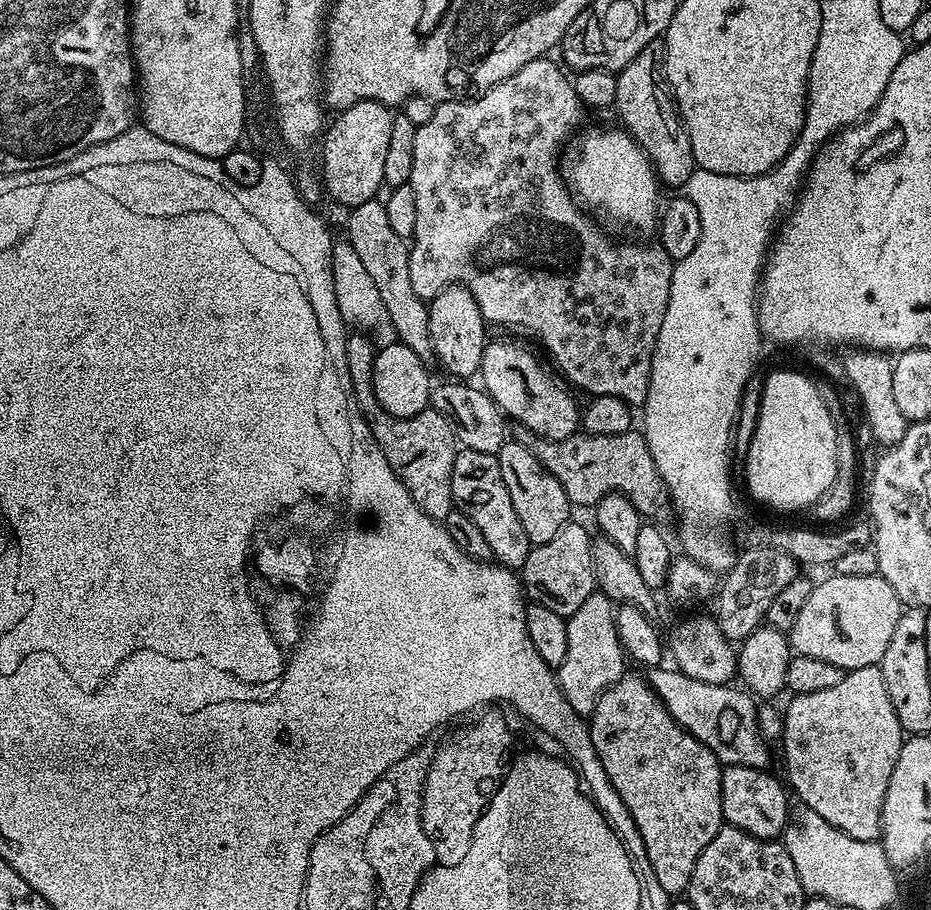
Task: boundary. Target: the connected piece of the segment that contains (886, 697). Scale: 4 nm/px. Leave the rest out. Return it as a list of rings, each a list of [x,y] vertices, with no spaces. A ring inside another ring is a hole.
[[[871,664],[870,666],[862,666],[845,671],[842,682],[838,682],[835,686],[829,686],[826,690],[818,690],[814,694],[802,694],[801,696],[793,695],[792,701],[788,704],[788,709],[783,709],[784,730],[782,735],[782,743],[784,742],[784,768],[788,771],[787,783],[792,783],[791,791],[796,791],[795,799],[801,804],[805,804],[810,810],[814,810],[814,814],[826,818],[826,822],[830,822],[830,826],[834,826],[838,830],[842,830],[846,834],[850,834],[850,838],[858,838],[859,840],[879,841],[882,836],[882,825],[884,822],[884,799],[886,798],[886,790],[890,786],[890,774],[894,774],[894,766],[900,757],[900,751],[906,739],[906,733],[902,725],[898,722],[898,714],[894,714],[894,706],[890,702],[890,694],[886,694],[886,678],[882,678],[882,670],[879,666]]]

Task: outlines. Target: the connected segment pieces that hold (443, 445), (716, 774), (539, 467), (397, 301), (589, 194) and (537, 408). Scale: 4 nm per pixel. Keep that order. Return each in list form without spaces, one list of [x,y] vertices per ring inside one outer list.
[[[349,335],[346,339],[346,366],[350,370],[352,392],[360,413],[372,428],[374,438],[386,454],[386,462],[394,474],[408,487],[410,498],[431,520],[442,522],[454,511],[452,502],[452,471],[458,451],[458,441],[450,422],[442,414],[425,410],[410,418],[392,416],[378,402],[372,385],[372,363],[377,354],[373,341],[367,335]]]
[[[626,674],[600,695],[598,706],[590,717],[590,731],[592,745],[602,762],[602,770],[606,770],[606,778],[614,786],[618,798],[622,798],[626,810],[630,810],[630,818],[634,818],[642,834],[642,846],[646,846],[646,858],[650,858],[650,870],[654,870],[658,886],[669,894],[687,893],[702,850],[710,846],[710,838],[714,838],[725,823],[720,797],[720,760],[705,744],[698,742],[698,738],[674,722],[643,675]]]
[[[505,442],[498,453],[502,466],[502,482],[506,482],[506,490],[510,490],[510,502],[514,502],[514,514],[518,514],[518,522],[522,522],[522,530],[526,530],[529,545],[550,542],[562,526],[569,523],[570,505],[566,498],[566,490],[550,474],[550,470],[524,444]]]
[[[379,199],[367,200],[355,205],[348,216],[348,235],[346,240],[352,244],[355,253],[363,263],[364,269],[370,274],[375,289],[389,315],[389,322],[396,331],[399,343],[410,346],[414,354],[421,358],[430,352],[428,338],[428,304],[414,294],[414,286],[410,286],[410,258],[408,257],[409,241],[398,238],[390,227],[386,210]]]
[[[596,128],[581,138],[580,153],[572,164],[572,173],[566,176],[567,187],[571,195],[585,209],[593,208],[594,211],[601,212],[606,219],[613,220],[616,224],[629,224],[632,228],[655,229],[662,211],[662,199],[660,200],[662,185],[648,156],[640,149],[640,145],[628,135],[627,131],[616,128]]]
[[[485,343],[478,376],[484,379],[482,387],[491,400],[509,421],[517,420],[519,427],[530,429],[542,440],[565,440],[577,435],[582,412],[572,401],[573,393],[563,383],[555,384],[526,349],[516,344]]]

